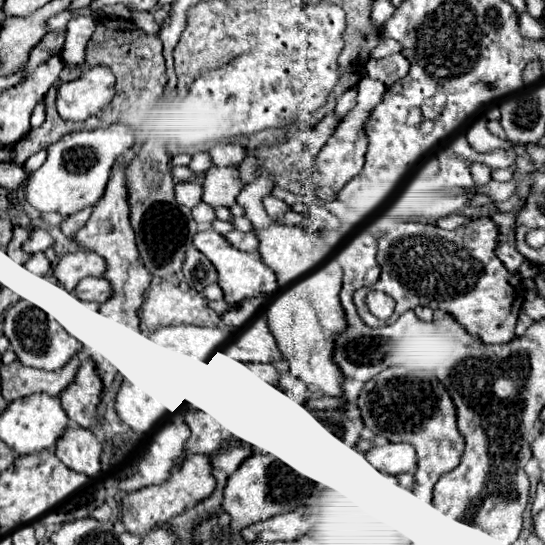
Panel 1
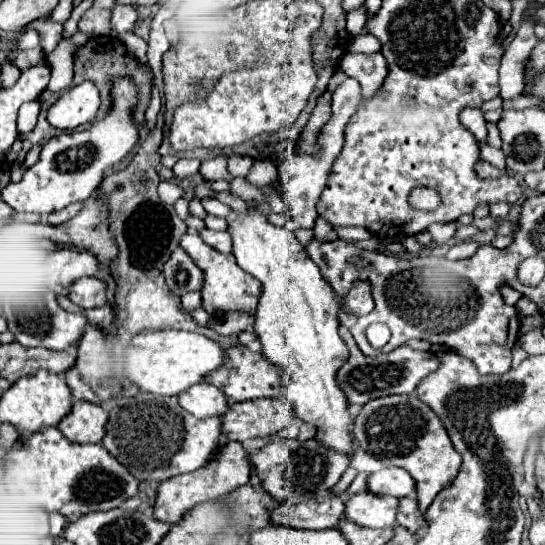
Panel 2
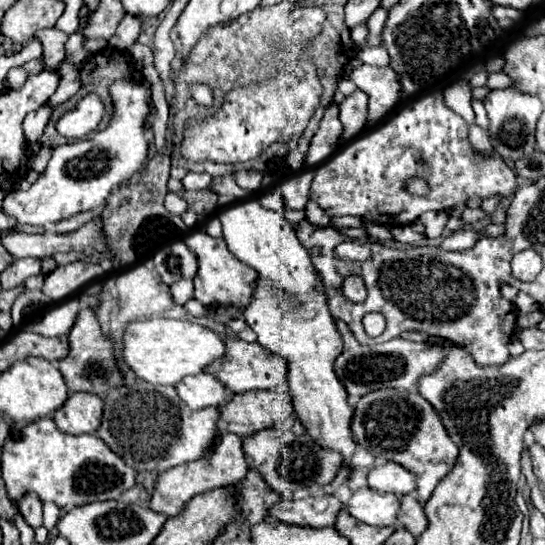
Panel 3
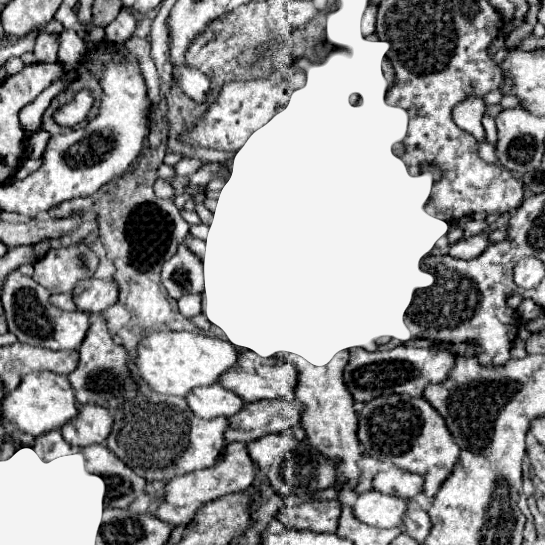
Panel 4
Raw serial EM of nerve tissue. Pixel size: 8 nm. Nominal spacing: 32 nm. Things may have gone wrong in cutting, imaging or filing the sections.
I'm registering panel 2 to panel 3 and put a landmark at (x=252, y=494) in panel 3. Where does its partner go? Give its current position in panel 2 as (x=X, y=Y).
(x=256, y=501)

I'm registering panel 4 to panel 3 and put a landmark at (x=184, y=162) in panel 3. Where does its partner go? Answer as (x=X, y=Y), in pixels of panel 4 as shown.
(x=176, y=150)

